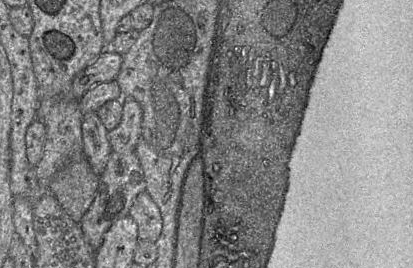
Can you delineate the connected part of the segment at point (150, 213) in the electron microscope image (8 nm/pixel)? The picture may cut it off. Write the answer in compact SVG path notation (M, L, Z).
M143 191L134 200L130 216L138 226L138 235L141 240L157 242L160 237L163 221L159 207L147 191Z

